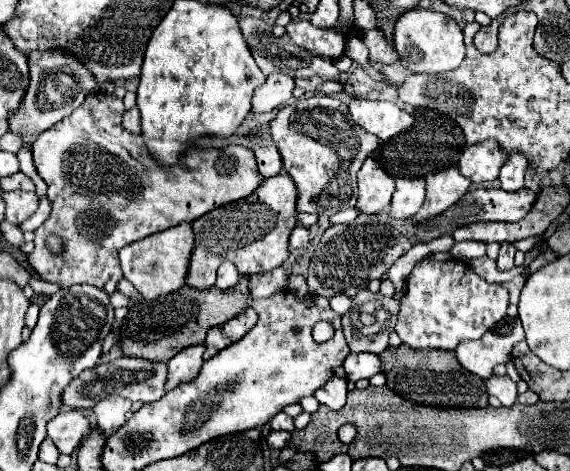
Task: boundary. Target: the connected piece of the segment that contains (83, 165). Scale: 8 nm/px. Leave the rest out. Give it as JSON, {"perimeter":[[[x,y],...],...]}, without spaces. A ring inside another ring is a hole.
{"perimeter":[[[96,91],[90,93],[86,101],[72,111],[70,117],[64,117],[64,121],[52,125],[52,129],[40,133],[40,137],[32,143],[34,165],[40,177],[48,185],[46,195],[52,201],[52,213],[44,221],[44,225],[36,229],[34,239],[36,247],[28,255],[28,263],[44,281],[56,283],[62,289],[68,289],[78,283],[88,283],[106,291],[108,295],[114,293],[118,281],[122,279],[118,261],[118,251],[122,247],[140,241],[148,235],[154,235],[158,231],[180,225],[184,221],[192,223],[196,221],[196,217],[202,217],[204,213],[220,205],[244,199],[252,191],[256,191],[256,187],[260,187],[264,179],[260,177],[260,173],[256,173],[254,153],[240,145],[228,145],[224,149],[192,147],[178,165],[162,167],[154,159],[150,159],[142,137],[122,127],[122,115],[124,115],[122,99]],[[52,233],[60,235],[68,245],[68,251],[60,257],[52,255],[44,245],[44,239]]]}

